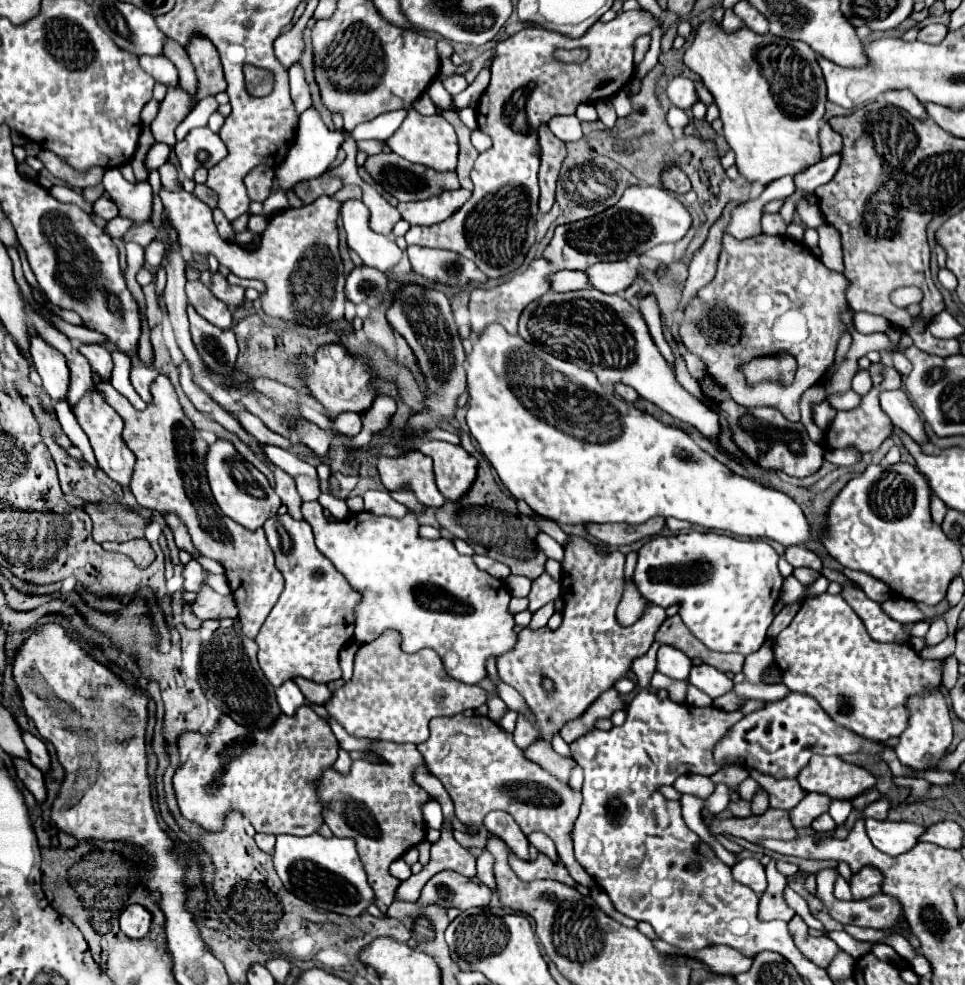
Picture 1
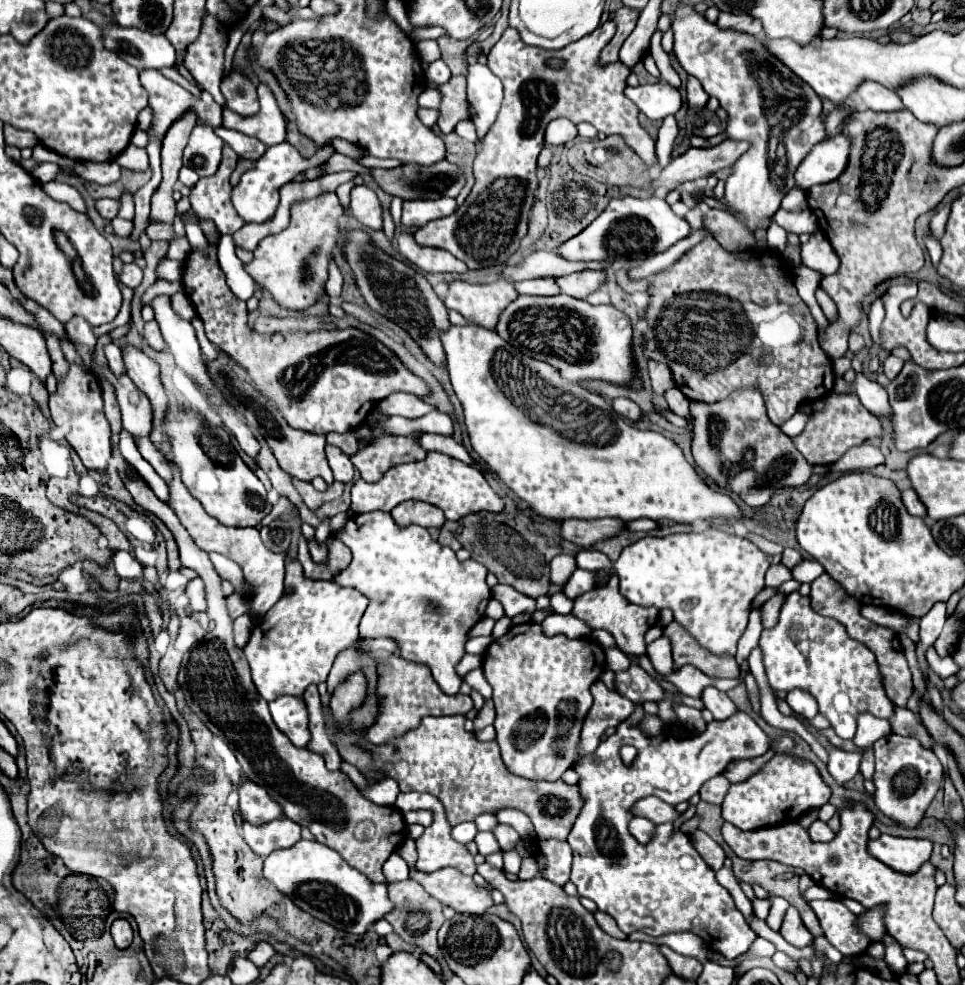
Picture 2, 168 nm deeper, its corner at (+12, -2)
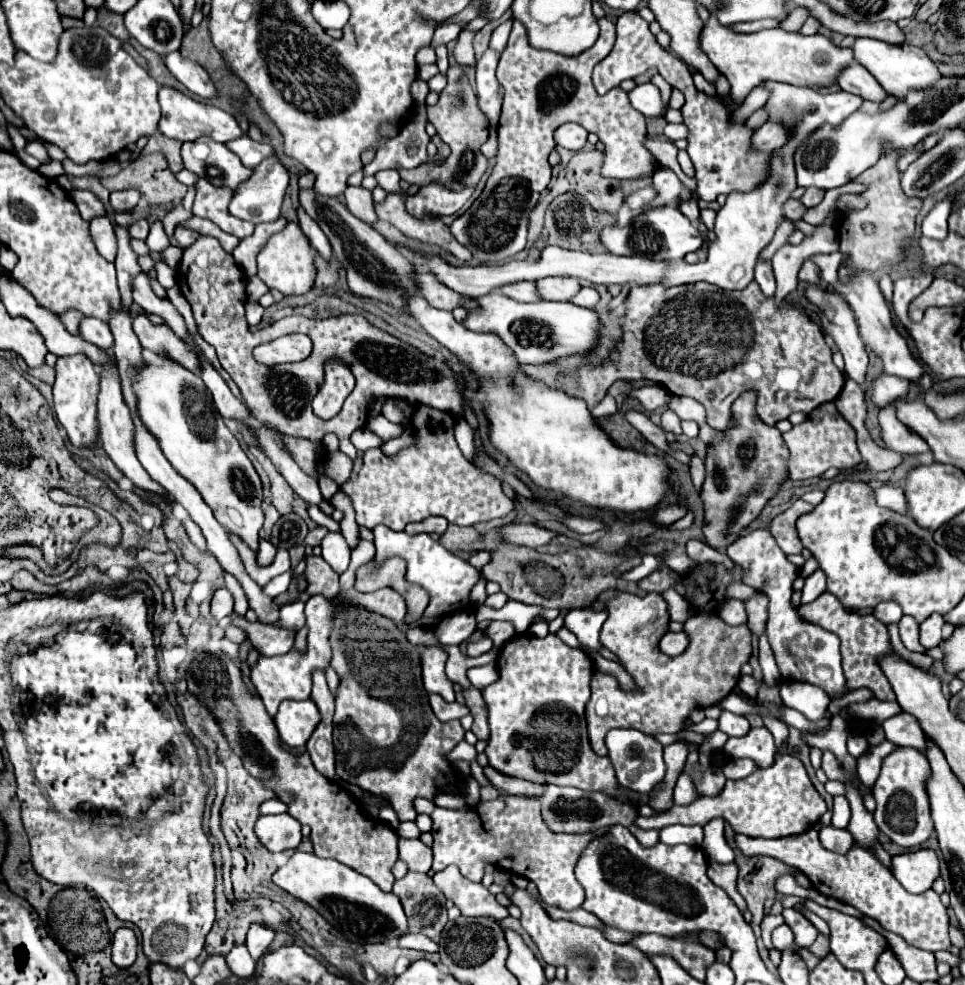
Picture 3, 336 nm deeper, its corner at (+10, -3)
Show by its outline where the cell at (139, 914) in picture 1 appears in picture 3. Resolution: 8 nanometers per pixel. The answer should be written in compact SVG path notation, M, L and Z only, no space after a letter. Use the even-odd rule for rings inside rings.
M118 928L112 938L112 962L118 968L130 968L136 960L136 934L132 928Z

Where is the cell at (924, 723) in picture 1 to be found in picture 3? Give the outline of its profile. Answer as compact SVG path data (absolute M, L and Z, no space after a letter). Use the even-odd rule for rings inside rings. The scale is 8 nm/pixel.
M900 746L882 760L880 776L872 788L876 800L874 820L878 828L896 844L904 848L914 848L926 842L934 830L930 818L930 800L926 794L926 782L930 778L930 764L924 752L912 746Z

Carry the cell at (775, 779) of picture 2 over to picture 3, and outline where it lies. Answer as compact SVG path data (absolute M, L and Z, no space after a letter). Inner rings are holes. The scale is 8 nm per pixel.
M731 693L721 701L722 707L734 714L746 716L748 714L759 714L764 726L774 736L776 744L776 759L772 766L760 768L748 778L742 780L728 780L724 790L718 796L700 796L690 806L672 806L668 812L658 816L638 816L634 820L640 828L664 828L670 824L700 824L704 826L712 818L724 818L734 832L746 834L752 838L782 838L788 834L800 834L812 828L820 816L828 810L824 798L816 792L814 784L808 778L808 772L800 758L794 758L790 754L779 753L779 747L787 740L789 735L788 726L779 719L762 716L759 711L745 703L736 694Z

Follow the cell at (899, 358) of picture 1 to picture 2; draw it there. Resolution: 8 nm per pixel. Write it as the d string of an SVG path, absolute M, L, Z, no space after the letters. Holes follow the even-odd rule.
M888 355L888 359L886 359L884 365L882 365L882 373L884 373L888 379L894 379L894 377L902 371L902 367L904 367L904 361L902 361L902 359L898 359L898 357L894 357L894 355Z

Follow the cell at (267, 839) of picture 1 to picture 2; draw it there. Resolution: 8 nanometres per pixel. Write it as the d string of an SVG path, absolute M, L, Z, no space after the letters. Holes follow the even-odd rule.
M238 811L238 815L242 819L244 841L260 857L268 857L272 851L292 847L300 841L300 829L302 827L284 815L278 819L272 819L268 823L262 823L262 825L248 823L240 811Z

